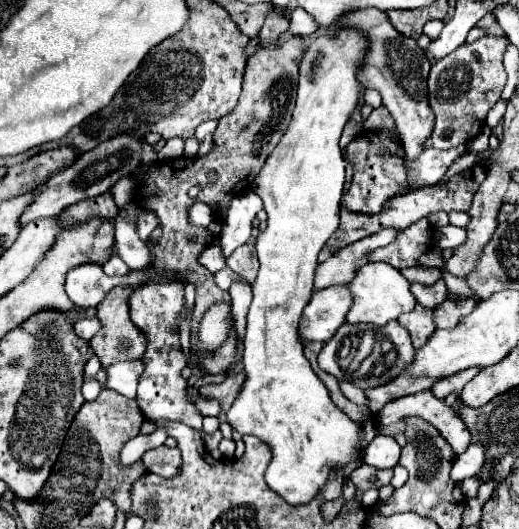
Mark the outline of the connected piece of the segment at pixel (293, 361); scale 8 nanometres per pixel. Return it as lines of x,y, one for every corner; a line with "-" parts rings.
339,28
335,32
319,32
305,48
303,52
303,58
299,62
299,86
297,86
297,98
295,98
295,108
293,108
293,116
291,116
291,122
287,126
287,132
283,134
283,138
279,140
279,144
275,146
275,150
269,154
265,166
261,168
261,172
257,174
255,178
255,186
253,188
257,192
257,196
263,200
263,208
267,212
267,226
265,230
259,232
257,240
255,240
255,250
257,250
257,258
261,262
259,266
259,274
257,274
257,280
253,284
253,302
249,306
249,314
247,314
247,334
245,334
245,354
243,354
243,364
245,364
245,372
247,372
247,380
243,384
243,390
239,392
237,400
233,402
233,406
229,408
227,412
227,420
229,424
233,426
233,430
237,430
241,436
245,434
251,434
255,438
259,438
261,442
265,442
271,450
271,462
265,470
265,482
267,486
279,494
287,504
291,506
303,506
307,502
311,502
319,490
323,490
323,486
327,484
329,480
329,474
339,468
339,466
349,466
353,460
361,460
363,456
363,448
359,446
361,442
361,432
363,432
363,422
355,422
351,420
345,412
341,412
331,396
329,396
329,390
325,388
325,384
315,376
315,372
311,370
307,358
303,356
303,342
297,334
297,324
299,324
299,318
301,318
301,312
303,308
307,306
309,298
311,298
311,288
313,288
313,274
315,274
315,268
317,268
317,254
319,250
323,248
323,244
329,240
329,236
339,228
339,202
341,202
341,194
343,194
343,182
345,182
345,160
341,156
341,150
339,150
339,138
341,138
341,132
345,128
345,124
349,122
353,110
357,108
359,104
359,98
361,98
361,90
363,86
359,84
357,80
357,72
363,68
363,62
365,62
365,54
369,50
369,40
367,36
363,36
361,30
357,28

